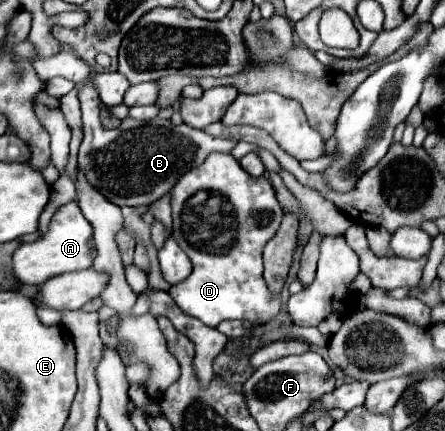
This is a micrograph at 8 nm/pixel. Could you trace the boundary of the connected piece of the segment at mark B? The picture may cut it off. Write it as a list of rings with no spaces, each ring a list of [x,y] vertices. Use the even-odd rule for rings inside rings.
[[[84,85],[84,87],[82,87],[82,89],[80,89],[80,93],[78,93],[78,99],[80,99],[80,111],[82,111],[82,123],[84,123],[84,141],[82,141],[82,145],[80,145],[80,153],[78,153],[78,167],[80,167],[80,169],[82,169],[82,171],[84,171],[84,175],[86,175],[86,179],[88,179],[88,183],[90,183],[90,185],[94,185],[94,187],[96,187],[96,189],[98,189],[98,191],[100,191],[100,193],[102,193],[102,195],[104,195],[104,197],[106,197],[106,199],[108,199],[108,201],[112,201],[112,203],[114,203],[114,205],[118,205],[118,207],[122,207],[122,205],[132,205],[132,207],[136,207],[136,205],[150,205],[150,203],[154,203],[154,201],[158,201],[158,199],[160,199],[160,197],[162,197],[162,195],[166,195],[166,193],[168,193],[168,191],[170,191],[170,189],[172,189],[172,187],[174,187],[174,183],[176,183],[176,181],[178,181],[178,177],[182,177],[182,173],[186,173],[186,171],[190,171],[190,169],[192,169],[192,167],[194,167],[194,165],[200,165],[200,163],[202,163],[202,161],[204,161],[204,159],[206,159],[206,155],[208,155],[208,153],[212,153],[212,151],[226,151],[226,153],[230,153],[230,151],[232,151],[232,149],[234,149],[234,147],[236,147],[236,143],[238,143],[238,141],[234,141],[234,139],[220,139],[220,137],[212,137],[212,135],[208,135],[208,133],[206,133],[206,131],[198,131],[198,129],[190,129],[190,127],[188,127],[188,125],[172,125],[172,123],[170,123],[170,121],[168,121],[168,119],[160,119],[160,117],[154,117],[154,119],[150,119],[150,121],[148,121],[148,123],[146,123],[146,121],[138,121],[138,119],[126,119],[126,121],[122,121],[122,125],[120,125],[120,127],[118,127],[118,129],[104,129],[104,127],[102,127],[102,125],[100,125],[100,117],[98,117],[98,113],[100,113],[100,109],[98,109],[98,105],[100,105],[100,103],[98,103],[98,93],[94,93],[94,87],[92,87],[92,85]],[[132,175],[134,175],[134,177],[136,177],[136,187],[134,187],[134,189],[136,189],[136,191],[134,191],[134,193],[132,193],[132,185],[130,185],[130,183],[128,183],[128,187],[124,187],[124,189],[118,189],[118,191],[116,191],[116,189],[112,189],[112,187],[110,187],[110,185],[112,185],[112,183],[116,183],[116,185],[118,185],[118,183],[120,183],[120,181],[124,181],[124,179],[130,179],[130,177],[132,177]]]

